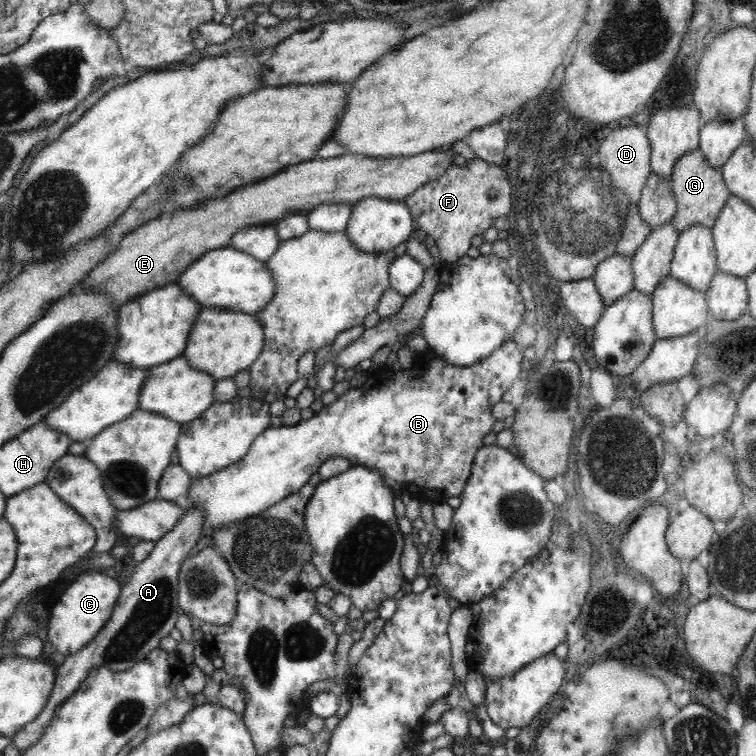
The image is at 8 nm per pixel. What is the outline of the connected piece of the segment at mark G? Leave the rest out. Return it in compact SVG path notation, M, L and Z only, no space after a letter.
M696 149L687 152L678 160L678 163L674 165L670 180L678 202L676 215L671 221L675 229L678 232L683 232L685 228L693 226L693 224L703 224L710 229L731 195L730 190L722 180L721 171L713 168L713 165L709 164Z

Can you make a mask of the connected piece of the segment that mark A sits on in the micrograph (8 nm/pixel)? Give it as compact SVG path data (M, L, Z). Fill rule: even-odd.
M191 504L191 508L183 514L175 526L161 539L155 541L153 550L147 558L131 569L131 575L123 585L113 614L102 631L87 643L82 651L60 658L54 693L50 700L47 700L46 707L42 708L37 718L27 723L11 738L19 754L43 735L43 729L49 725L55 709L77 690L91 668L105 666L114 671L132 668L137 662L144 660L151 650L158 647L161 638L169 635L180 613L176 599L179 566L202 535L201 525L203 525L203 512Z

